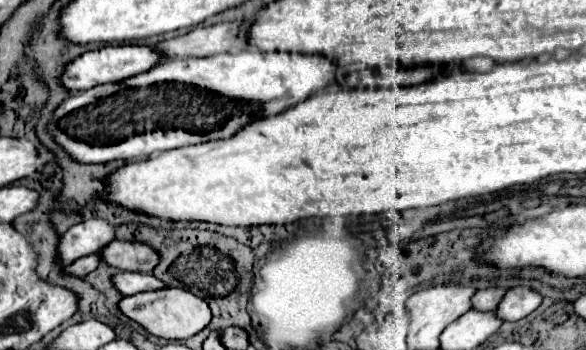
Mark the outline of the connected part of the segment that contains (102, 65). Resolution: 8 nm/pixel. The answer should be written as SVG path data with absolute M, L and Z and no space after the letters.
M120 45L120 47L102 47L96 51L86 51L80 57L76 57L74 61L66 63L62 69L62 77L60 83L62 87L74 95L80 91L86 91L90 87L102 85L102 83L118 83L122 79L128 79L132 75L144 73L148 71L152 65L156 65L156 61L160 59L160 55L152 49L152 47L138 47L138 45Z

